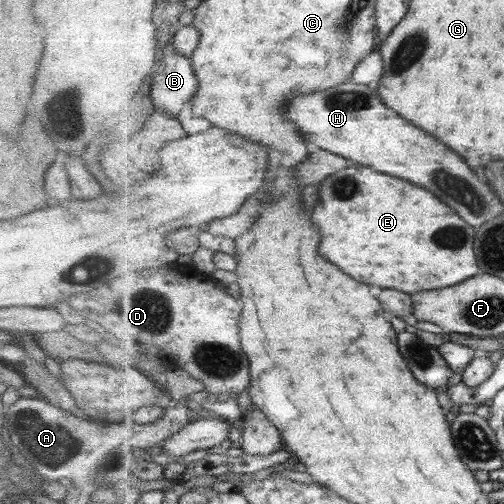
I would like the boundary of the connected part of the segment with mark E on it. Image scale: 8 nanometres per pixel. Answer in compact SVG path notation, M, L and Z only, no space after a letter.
M354 163L322 180L320 200L312 212L313 222L323 234L323 256L335 262L341 270L347 270L359 282L395 288L413 294L419 291L435 290L455 286L477 276L481 267L477 264L477 253L473 248L477 229L454 208L451 208L433 192L421 188L407 179L397 178L371 167Z

